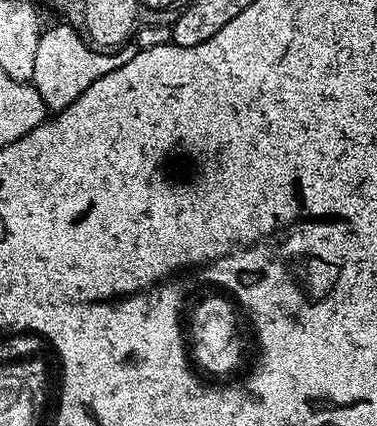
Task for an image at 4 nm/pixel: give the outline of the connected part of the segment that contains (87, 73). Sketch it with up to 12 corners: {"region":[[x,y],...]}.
{"region":[[70,24],[39,38],[31,79],[52,112],[99,77],[102,51]]}

